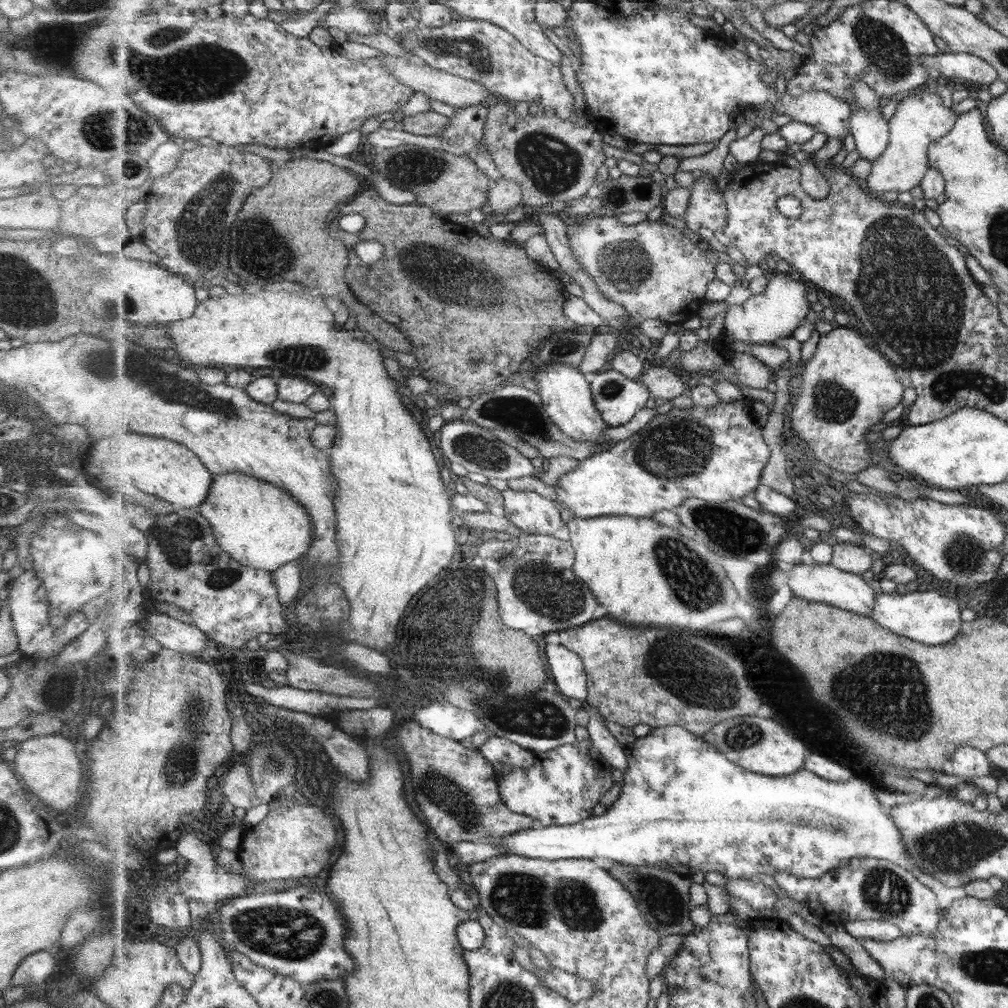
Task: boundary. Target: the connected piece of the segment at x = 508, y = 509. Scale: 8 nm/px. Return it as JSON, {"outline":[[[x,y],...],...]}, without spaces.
{"outline":[[[506,489],[502,492],[504,496],[504,514],[514,522],[523,533],[534,535],[547,535],[557,537],[559,540],[570,540],[571,531],[568,523],[565,524],[561,508],[553,500],[544,498],[539,492],[517,491]]]}

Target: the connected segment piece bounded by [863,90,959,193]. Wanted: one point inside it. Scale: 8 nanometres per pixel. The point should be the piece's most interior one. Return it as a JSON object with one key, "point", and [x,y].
{"point":[920,118]}

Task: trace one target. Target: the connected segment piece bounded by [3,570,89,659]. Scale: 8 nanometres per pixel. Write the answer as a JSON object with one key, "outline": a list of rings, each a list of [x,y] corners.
{"outline":[[[33,570],[23,571],[23,573],[11,580],[9,582],[7,589],[7,597],[5,602],[7,604],[7,611],[9,611],[9,618],[11,619],[11,626],[13,627],[16,636],[16,648],[21,650],[22,656],[29,656],[33,659],[47,658],[53,654],[57,654],[70,640],[73,640],[79,633],[82,633],[88,625],[87,617],[83,616],[80,611],[73,612],[71,616],[64,618],[64,623],[58,627],[52,627],[49,624],[49,619],[47,616],[47,608],[37,608],[37,594],[43,594],[39,592],[42,585],[40,580],[34,575]]]}

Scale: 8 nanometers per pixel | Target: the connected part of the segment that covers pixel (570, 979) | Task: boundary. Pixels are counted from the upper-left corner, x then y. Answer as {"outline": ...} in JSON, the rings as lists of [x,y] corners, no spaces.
{"outline":[[[538,968],[537,976],[549,988],[560,992],[566,999],[572,1001],[573,1005],[581,1001],[593,1000],[594,994],[598,991],[591,980],[559,968],[552,968],[551,970]]]}

